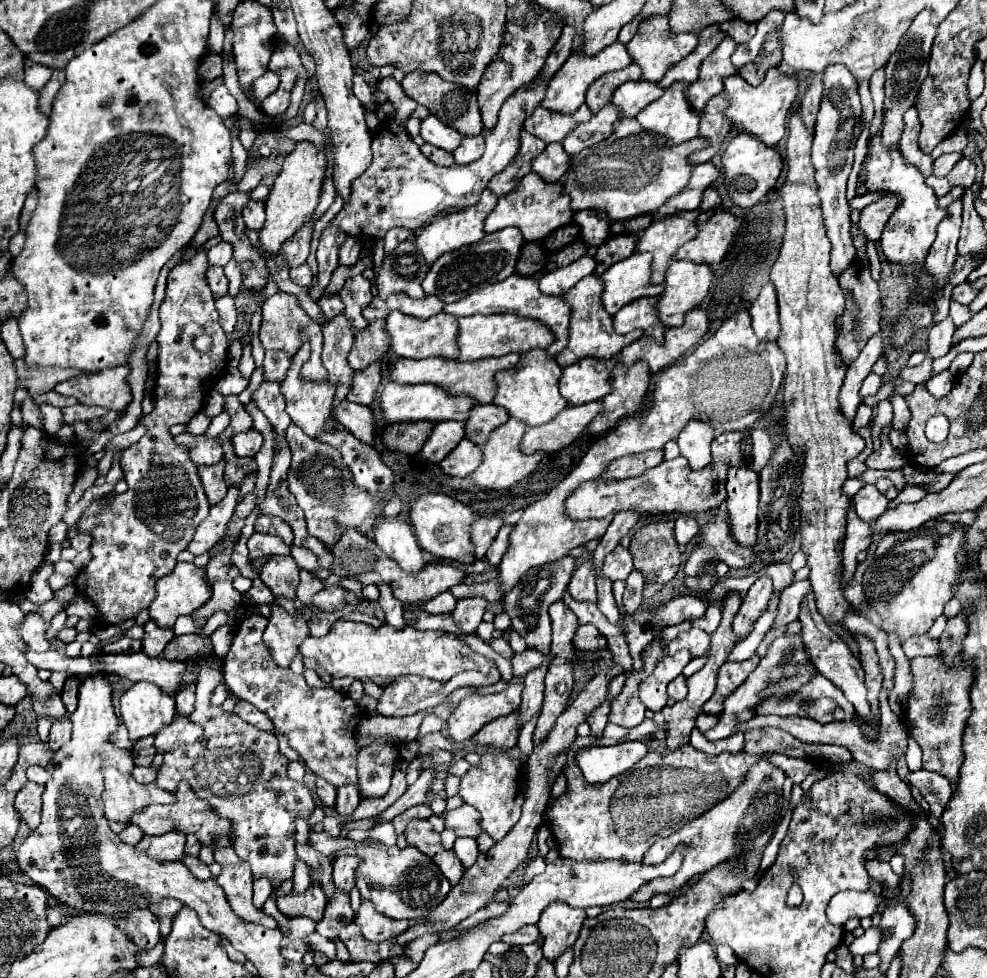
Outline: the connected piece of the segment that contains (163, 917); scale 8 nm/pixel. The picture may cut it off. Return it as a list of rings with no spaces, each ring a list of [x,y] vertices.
[[[164,898],[162,902],[150,906],[150,910],[152,910],[152,912],[158,916],[158,920],[160,920],[160,938],[168,936],[168,932],[172,930],[172,920],[174,920],[174,916],[180,912],[180,908],[182,908],[180,900],[172,900],[172,898]]]

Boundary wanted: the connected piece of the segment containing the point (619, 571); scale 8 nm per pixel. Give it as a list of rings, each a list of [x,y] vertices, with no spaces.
[[[618,544],[614,552],[606,556],[602,574],[614,582],[614,580],[626,580],[630,572],[632,572],[632,556],[624,546]]]

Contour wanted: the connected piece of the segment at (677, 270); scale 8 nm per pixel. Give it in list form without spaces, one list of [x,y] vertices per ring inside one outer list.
[[[672,260],[664,292],[658,298],[658,316],[666,326],[680,326],[686,312],[700,306],[714,282],[710,264],[696,264],[690,260]]]

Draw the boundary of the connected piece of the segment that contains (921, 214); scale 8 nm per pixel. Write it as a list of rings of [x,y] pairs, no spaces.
[[[880,134],[872,138],[872,142],[868,144],[868,150],[870,150],[870,156],[862,166],[862,176],[868,190],[888,190],[888,194],[902,196],[902,204],[892,214],[890,222],[882,232],[882,240],[880,240],[882,252],[894,264],[902,264],[902,266],[910,266],[916,262],[922,264],[934,242],[936,226],[946,216],[946,210],[940,210],[936,206],[936,194],[932,192],[930,186],[926,186],[924,176],[916,168],[904,162],[900,150],[888,150],[882,146]]]

